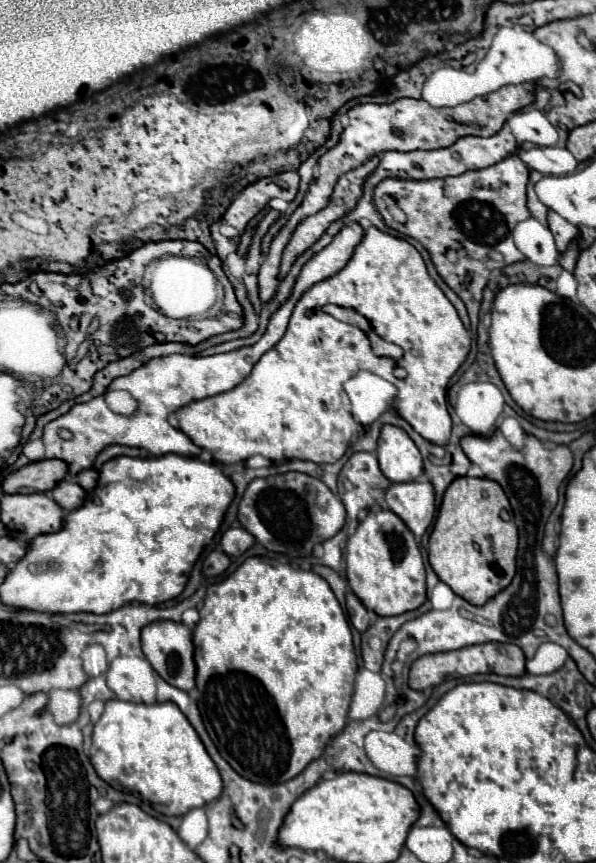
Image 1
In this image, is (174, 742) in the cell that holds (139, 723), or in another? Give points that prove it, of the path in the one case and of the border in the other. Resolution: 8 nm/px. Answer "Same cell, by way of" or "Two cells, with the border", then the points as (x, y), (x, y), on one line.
Same cell, by way of (162, 737)

